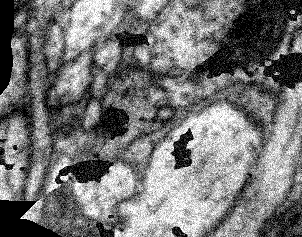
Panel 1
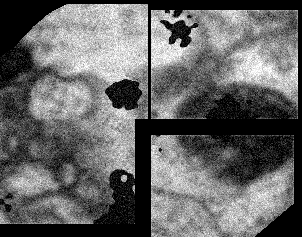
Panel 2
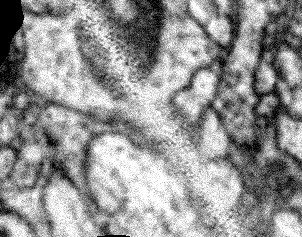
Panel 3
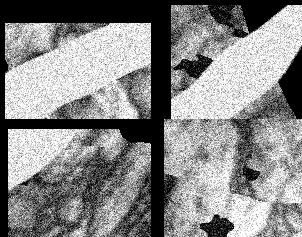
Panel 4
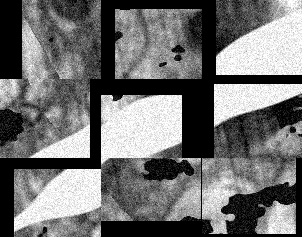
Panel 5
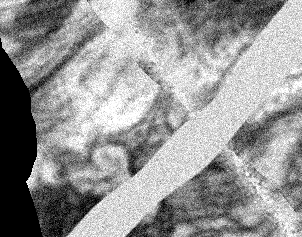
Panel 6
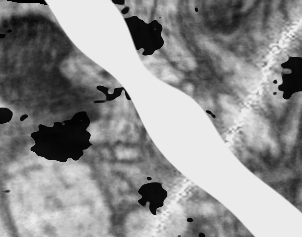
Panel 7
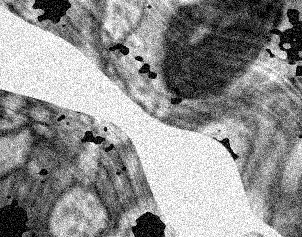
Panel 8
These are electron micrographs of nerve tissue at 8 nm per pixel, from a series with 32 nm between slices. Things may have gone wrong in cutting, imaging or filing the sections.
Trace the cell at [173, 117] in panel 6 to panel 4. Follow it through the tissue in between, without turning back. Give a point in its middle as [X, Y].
[294, 220]

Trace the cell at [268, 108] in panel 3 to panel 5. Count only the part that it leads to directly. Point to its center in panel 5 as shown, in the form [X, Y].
[30, 114]

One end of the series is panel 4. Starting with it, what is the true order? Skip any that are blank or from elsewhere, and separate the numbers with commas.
4, 6, 1, 7, 5, 2, 8, 3

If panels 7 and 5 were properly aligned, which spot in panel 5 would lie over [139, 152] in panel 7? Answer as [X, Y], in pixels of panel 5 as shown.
[135, 162]

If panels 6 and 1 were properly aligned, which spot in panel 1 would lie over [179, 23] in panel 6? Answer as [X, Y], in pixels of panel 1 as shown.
[221, 35]

